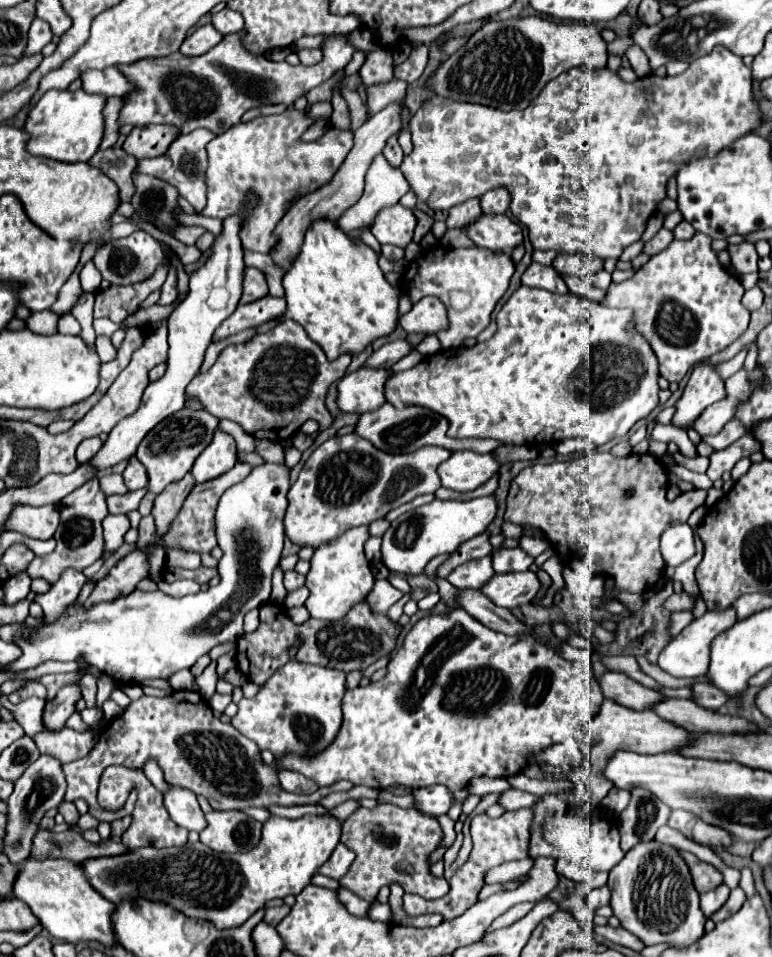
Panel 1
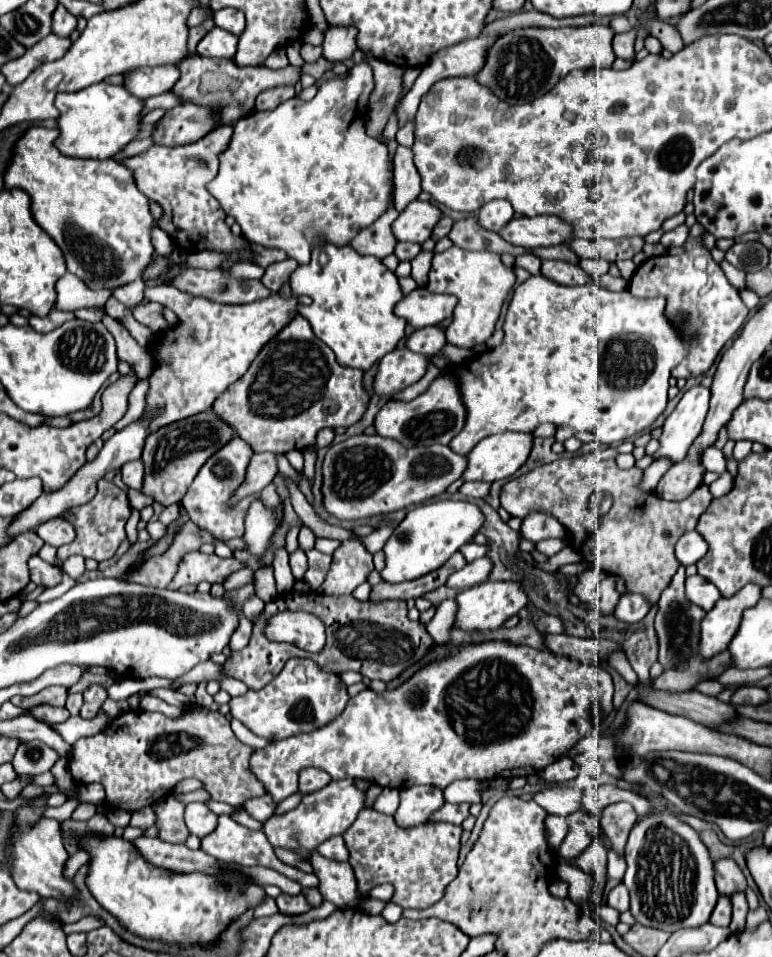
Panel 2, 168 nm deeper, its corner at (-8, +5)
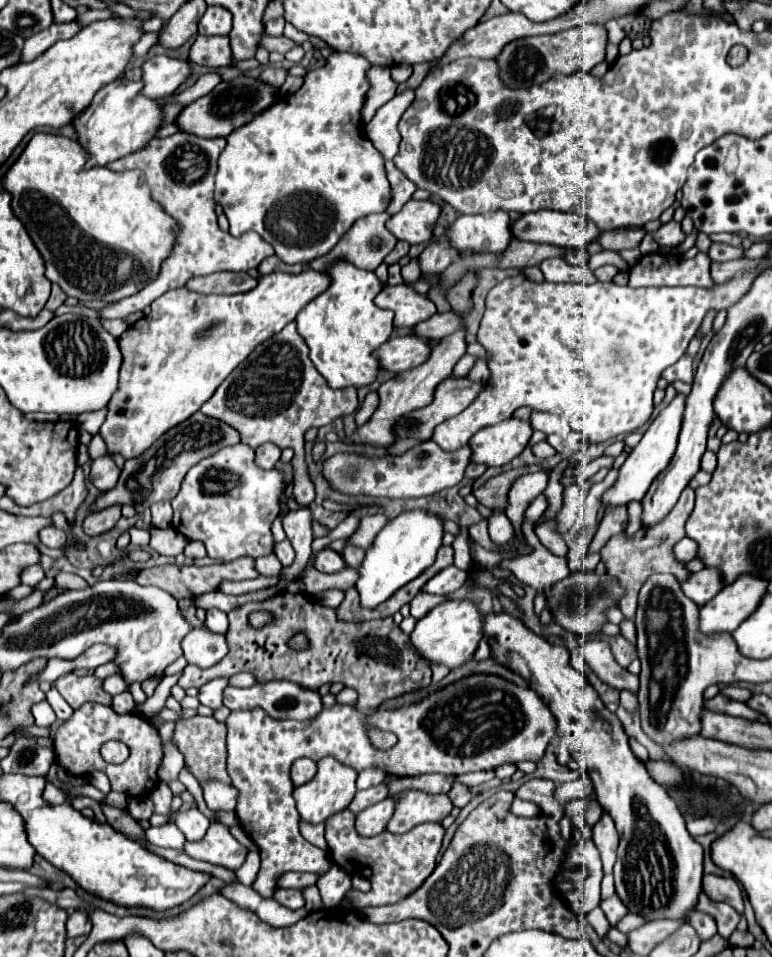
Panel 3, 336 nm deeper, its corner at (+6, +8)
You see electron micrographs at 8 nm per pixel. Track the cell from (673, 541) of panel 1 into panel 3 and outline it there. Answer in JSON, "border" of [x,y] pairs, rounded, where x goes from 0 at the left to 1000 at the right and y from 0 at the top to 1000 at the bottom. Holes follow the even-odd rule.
{"border":[[[883,563],[876,572],[873,572],[873,578],[876,578],[876,584],[883,586],[883,588],[891,588],[896,584],[902,584],[904,580],[904,567],[899,567],[896,563]]]}

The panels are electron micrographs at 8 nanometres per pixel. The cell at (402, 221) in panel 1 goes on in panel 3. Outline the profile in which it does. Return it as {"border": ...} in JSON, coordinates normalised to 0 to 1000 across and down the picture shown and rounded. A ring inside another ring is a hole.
{"border":[[[531,210],[526,212],[518,223],[508,225],[500,233],[503,241],[531,256],[554,254],[562,246],[562,237],[570,227],[570,214],[560,210]]]}

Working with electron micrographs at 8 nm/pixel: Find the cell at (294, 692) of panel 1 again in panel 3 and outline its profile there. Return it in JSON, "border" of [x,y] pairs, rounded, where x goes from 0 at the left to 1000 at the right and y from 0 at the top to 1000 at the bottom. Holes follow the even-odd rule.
{"border":[[[350,712],[350,714],[332,714],[324,720],[308,720],[308,718],[293,718],[290,720],[290,737],[298,743],[311,743],[311,741],[324,741],[324,739],[339,739],[350,749],[360,751],[383,751],[383,753],[396,753],[409,749],[417,743],[417,732],[412,724],[407,722],[391,722],[391,718],[381,718],[381,714],[370,712]]]}

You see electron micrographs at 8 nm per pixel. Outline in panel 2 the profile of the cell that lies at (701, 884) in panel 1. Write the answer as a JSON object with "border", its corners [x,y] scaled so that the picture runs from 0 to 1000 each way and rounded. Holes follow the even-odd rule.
{"border":[[[933,897],[925,901],[927,928],[933,934],[953,934],[966,928],[966,917],[948,897]]]}

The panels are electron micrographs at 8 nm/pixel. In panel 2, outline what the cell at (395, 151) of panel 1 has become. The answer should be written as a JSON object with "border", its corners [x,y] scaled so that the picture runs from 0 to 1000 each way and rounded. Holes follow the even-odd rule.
{"border":[[[516,153],[510,161],[510,192],[513,192],[513,217],[523,215],[541,207],[544,203],[544,184],[534,169],[534,157]]]}

